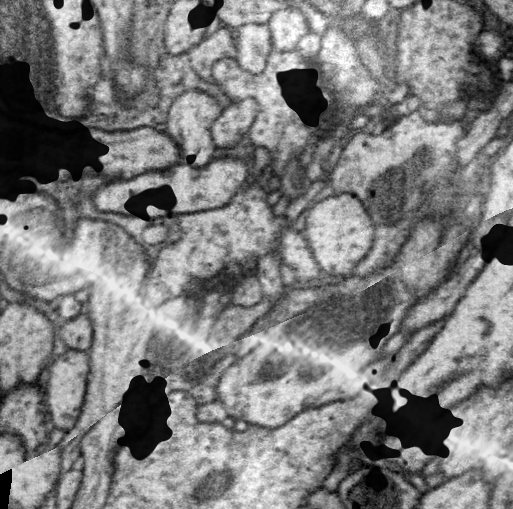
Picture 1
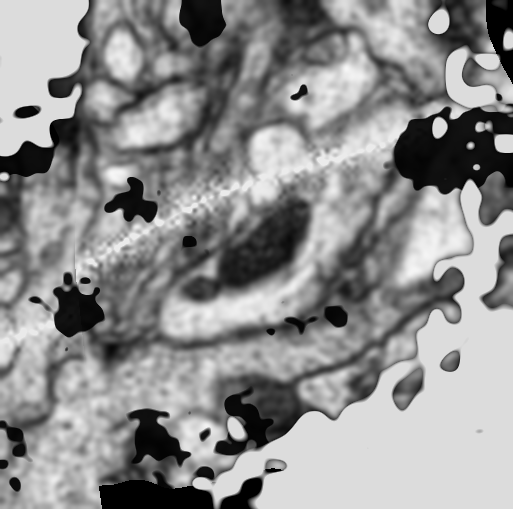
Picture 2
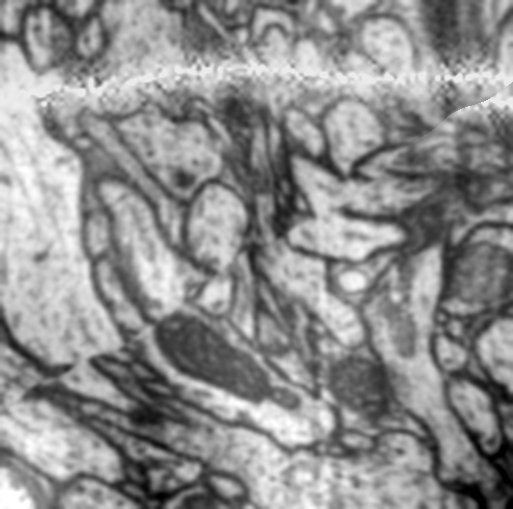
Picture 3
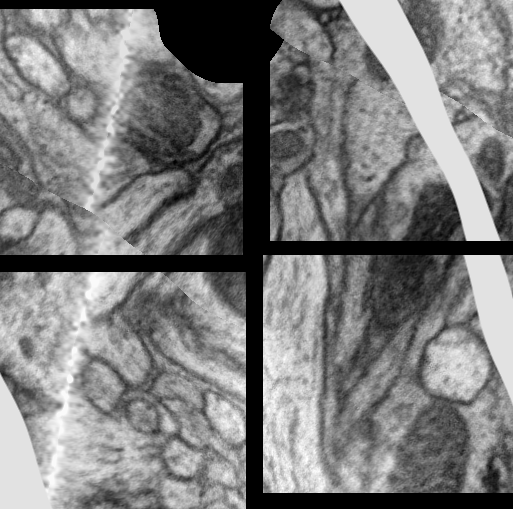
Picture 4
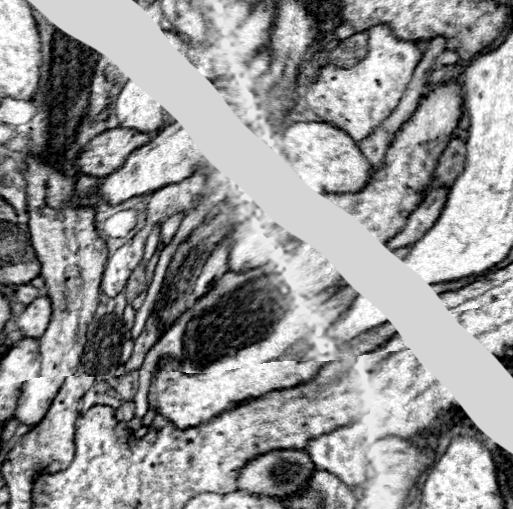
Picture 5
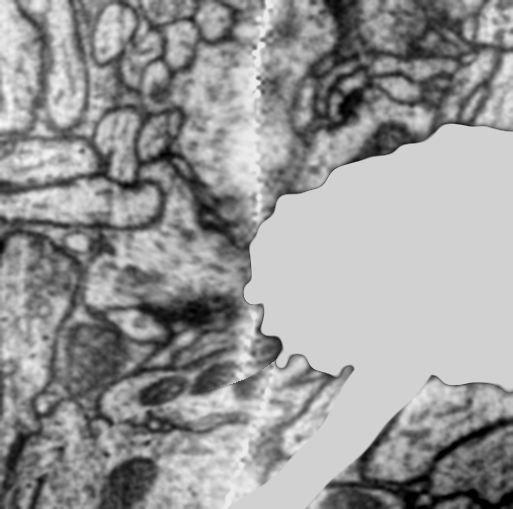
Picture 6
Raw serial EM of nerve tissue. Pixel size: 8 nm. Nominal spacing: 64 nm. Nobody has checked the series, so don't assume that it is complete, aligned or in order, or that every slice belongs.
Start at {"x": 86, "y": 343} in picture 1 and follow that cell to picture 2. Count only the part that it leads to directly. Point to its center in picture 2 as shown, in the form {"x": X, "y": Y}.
{"x": 9, "y": 285}

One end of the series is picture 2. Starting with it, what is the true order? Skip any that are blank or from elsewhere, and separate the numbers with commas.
2, 5, 3, 1, 6, 4

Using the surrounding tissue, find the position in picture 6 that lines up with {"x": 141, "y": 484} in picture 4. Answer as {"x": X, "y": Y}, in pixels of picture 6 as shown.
{"x": 226, "y": 41}

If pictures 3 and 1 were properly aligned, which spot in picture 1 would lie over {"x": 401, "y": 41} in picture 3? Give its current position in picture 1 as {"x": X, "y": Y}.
{"x": 179, "y": 23}

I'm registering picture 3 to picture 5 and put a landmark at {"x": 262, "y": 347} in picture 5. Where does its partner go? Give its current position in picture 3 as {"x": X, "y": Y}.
{"x": 184, "y": 373}

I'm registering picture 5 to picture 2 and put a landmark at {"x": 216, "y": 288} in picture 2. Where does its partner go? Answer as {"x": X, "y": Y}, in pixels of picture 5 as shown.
{"x": 184, "y": 362}

